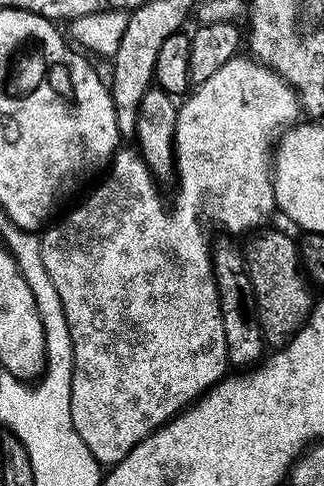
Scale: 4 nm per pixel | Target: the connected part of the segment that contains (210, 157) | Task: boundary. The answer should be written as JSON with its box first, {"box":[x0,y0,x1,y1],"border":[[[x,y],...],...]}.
{"box":[41,54,301,466],"border":[[[237,54],[229,62],[225,62],[225,66],[221,66],[221,70],[217,70],[217,74],[205,78],[205,82],[198,85],[178,105],[178,110],[179,117],[175,123],[175,170],[177,181],[179,180],[179,193],[175,196],[175,205],[172,206],[171,212],[167,212],[166,206],[163,205],[163,200],[159,197],[160,185],[147,169],[147,164],[142,160],[138,151],[134,147],[123,146],[116,151],[110,161],[111,173],[64,220],[56,219],[41,236],[41,258],[45,258],[45,270],[49,270],[49,278],[53,278],[53,286],[57,286],[57,295],[61,297],[61,306],[65,310],[65,322],[69,322],[69,338],[73,342],[73,362],[75,363],[75,368],[71,371],[73,426],[77,430],[77,434],[81,434],[81,442],[85,442],[85,446],[89,446],[93,458],[103,466],[113,466],[117,462],[121,462],[121,458],[125,458],[125,454],[129,454],[129,450],[133,450],[133,446],[140,444],[146,436],[157,431],[162,424],[169,423],[183,409],[191,407],[203,393],[228,375],[229,363],[225,330],[213,267],[211,267],[209,237],[207,238],[203,233],[199,219],[202,216],[208,216],[209,219],[216,220],[223,227],[224,233],[234,234],[233,232],[248,231],[247,233],[250,233],[252,230],[262,229],[266,225],[263,223],[271,215],[276,215],[275,191],[271,181],[273,145],[281,130],[286,129],[296,119],[295,115],[300,115],[301,105],[294,88],[283,77],[278,76],[273,69],[267,68],[250,55]]]}

